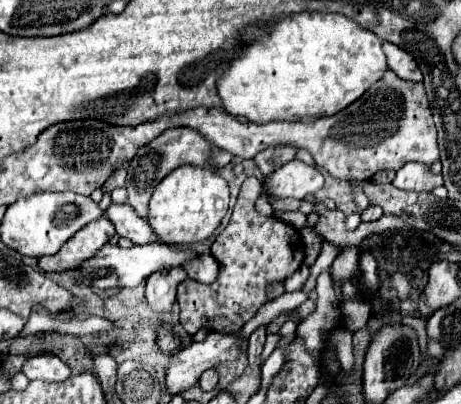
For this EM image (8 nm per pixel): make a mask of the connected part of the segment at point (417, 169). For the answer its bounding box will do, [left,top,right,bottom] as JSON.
[393,163,443,191]

